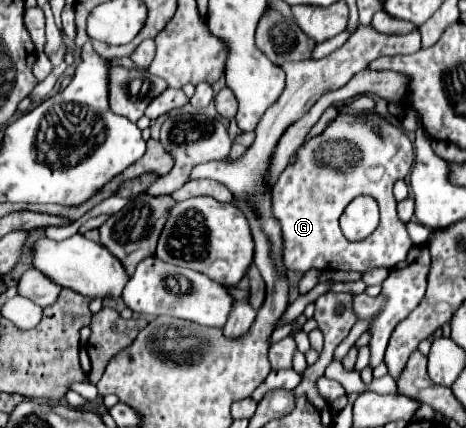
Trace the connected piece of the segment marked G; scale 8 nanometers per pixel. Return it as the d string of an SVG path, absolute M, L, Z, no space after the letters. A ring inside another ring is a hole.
M339 115L319 137L313 137L307 141L297 155L295 165L289 165L277 185L271 191L271 211L273 217L281 225L283 235L283 263L291 271L369 271L373 267L393 267L401 261L405 261L409 249L413 247L413 241L405 229L405 223L397 217L395 211L395 197L393 197L393 185L399 179L405 179L409 175L409 169L413 165L413 145L409 137L403 133L401 127L391 125L379 115L357 115L361 121L357 125L349 125L349 115ZM373 125L381 125L381 135L373 133ZM357 195L371 195L377 203L381 203L381 223L379 227L363 241L349 241L341 229L339 229L339 217L343 209L353 201Z

